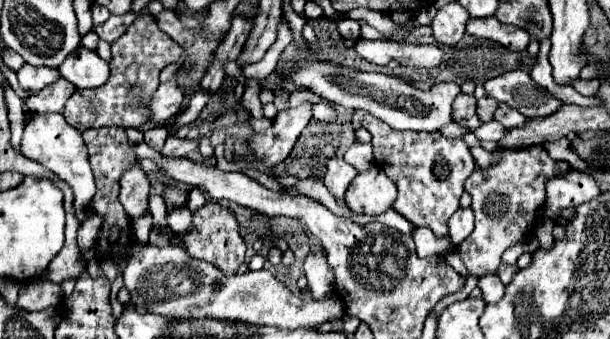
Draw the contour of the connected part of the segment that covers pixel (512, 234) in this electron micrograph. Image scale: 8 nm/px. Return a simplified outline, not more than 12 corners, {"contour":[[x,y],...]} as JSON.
{"contour":[[544,147],[504,151],[466,179],[476,229],[458,253],[490,275],[534,233],[546,181]]}

